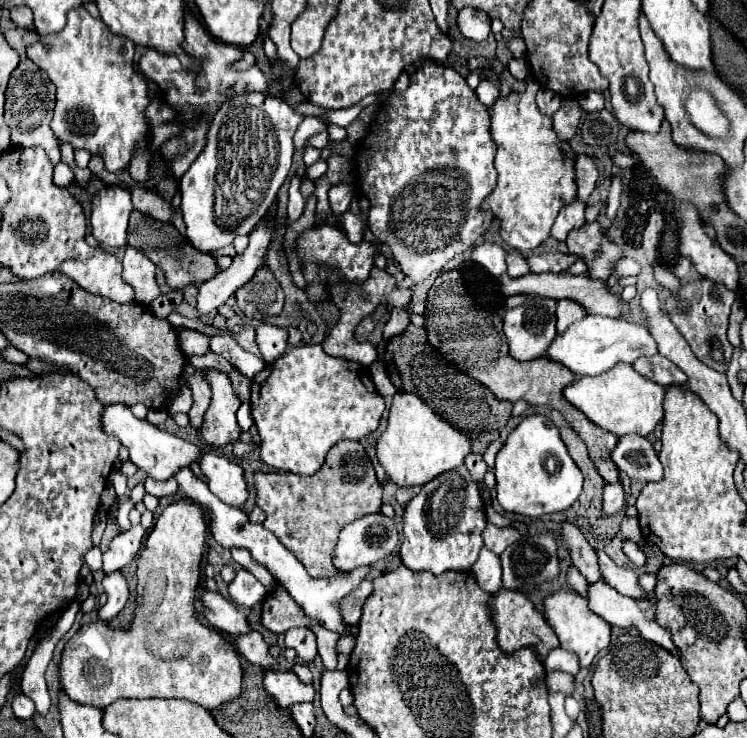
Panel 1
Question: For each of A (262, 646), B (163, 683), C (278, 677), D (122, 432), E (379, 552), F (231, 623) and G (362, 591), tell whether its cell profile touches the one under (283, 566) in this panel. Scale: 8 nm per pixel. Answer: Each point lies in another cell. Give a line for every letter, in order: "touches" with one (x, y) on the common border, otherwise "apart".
A: apart
B: touches (201, 507)
C: apart
D: touches (181, 469)
E: touches (355, 568)
F: apart
G: touches (340, 605)

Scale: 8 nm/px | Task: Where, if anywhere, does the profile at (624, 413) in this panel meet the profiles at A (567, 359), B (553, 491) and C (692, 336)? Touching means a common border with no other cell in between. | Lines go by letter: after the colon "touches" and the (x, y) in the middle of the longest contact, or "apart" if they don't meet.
A: touches (604, 370)
B: apart
C: apart

